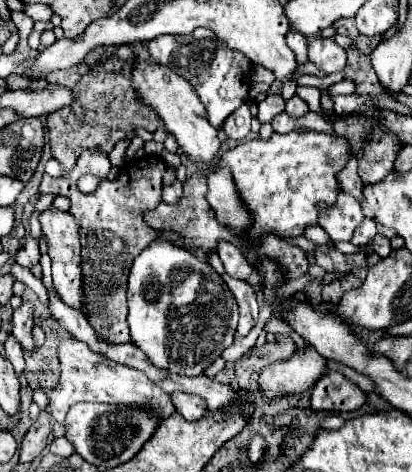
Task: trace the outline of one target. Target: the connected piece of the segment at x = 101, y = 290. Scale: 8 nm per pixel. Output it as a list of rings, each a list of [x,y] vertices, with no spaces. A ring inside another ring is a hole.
[[[83,152],[67,178],[47,178],[43,176],[39,194],[61,194],[71,200],[69,214],[81,224],[83,232],[95,238],[89,238],[87,252],[83,252],[83,290],[85,290],[85,306],[83,314],[95,328],[95,332],[107,342],[131,342],[129,326],[127,326],[127,298],[125,286],[133,258],[147,248],[155,240],[155,232],[147,228],[143,220],[143,212],[147,208],[157,208],[161,202],[161,178],[167,170],[165,162],[155,156],[137,158],[121,168],[117,180],[107,182],[109,158],[103,152]],[[83,174],[95,174],[101,178],[99,188],[93,194],[81,194],[77,190],[77,178]]]

